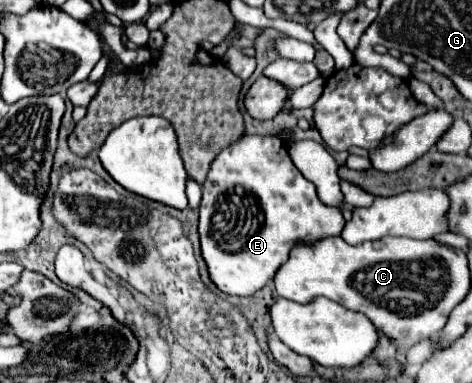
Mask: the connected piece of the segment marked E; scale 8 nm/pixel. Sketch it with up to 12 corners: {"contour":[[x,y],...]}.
{"contour":[[276,137],[212,161],[200,249],[218,291],[250,297],[296,245],[338,237]]}

